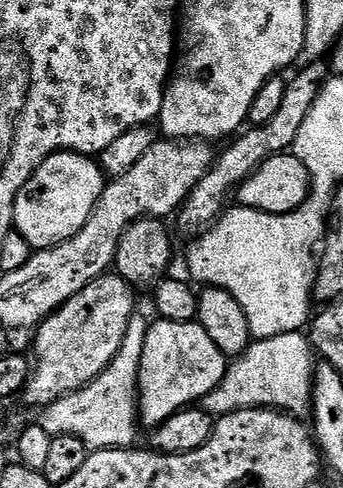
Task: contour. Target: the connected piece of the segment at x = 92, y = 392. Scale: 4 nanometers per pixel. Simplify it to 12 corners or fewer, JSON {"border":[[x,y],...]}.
{"border":[[150,324],[127,325],[104,373],[40,408],[48,435],[90,452],[134,446]]}

